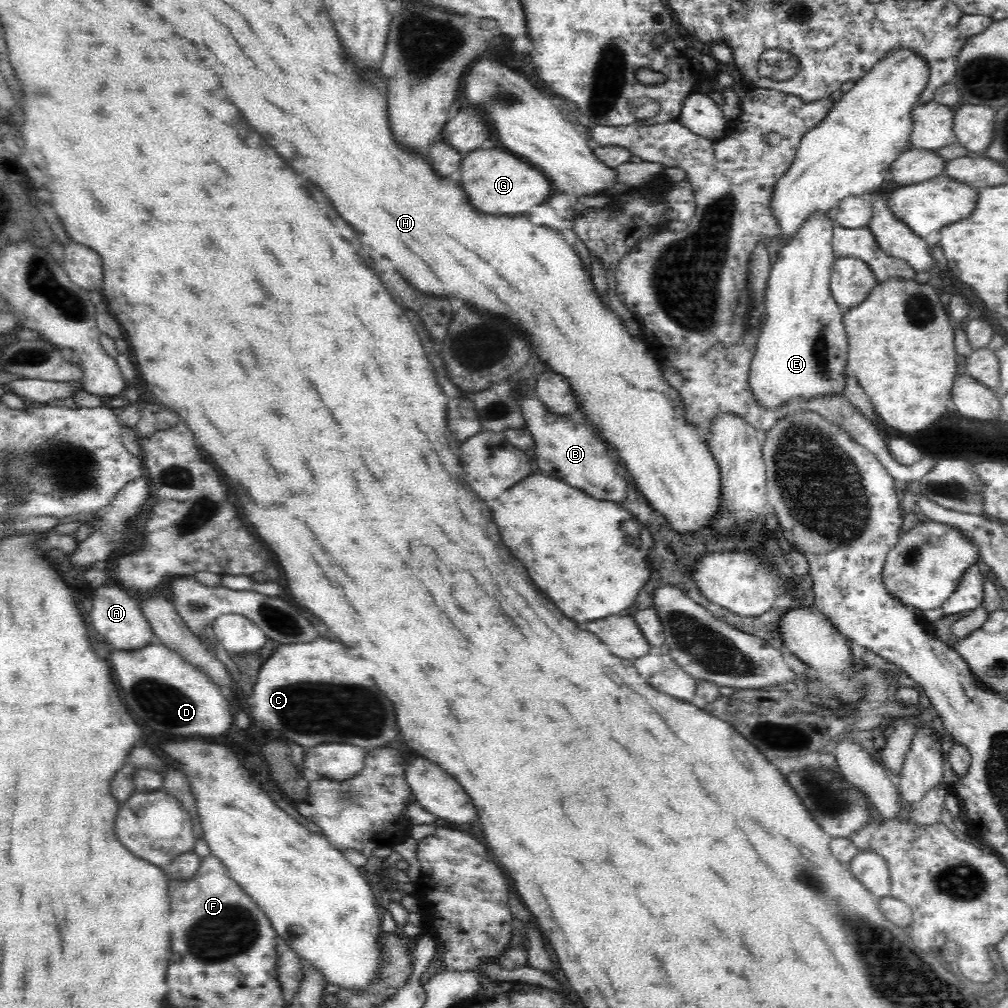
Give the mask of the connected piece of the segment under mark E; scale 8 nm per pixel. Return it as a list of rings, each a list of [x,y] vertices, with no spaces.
[[[812,213],[804,225],[798,232],[781,248],[779,255],[774,260],[774,265],[771,266],[769,277],[767,280],[767,290],[765,292],[765,318],[766,321],[760,326],[760,334],[756,340],[756,354],[754,354],[751,370],[749,373],[749,386],[753,391],[756,403],[768,409],[777,409],[782,403],[789,401],[792,398],[820,398],[820,396],[832,396],[832,394],[843,394],[844,386],[846,386],[847,364],[848,364],[848,341],[846,329],[843,321],[844,309],[836,302],[830,290],[830,282],[833,270],[834,261],[838,258],[834,254],[833,249],[833,228],[834,220],[828,217],[828,213]]]

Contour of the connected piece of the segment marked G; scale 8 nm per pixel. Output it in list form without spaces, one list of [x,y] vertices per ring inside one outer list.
[[[473,150],[464,158],[462,168],[462,186],[470,194],[472,204],[488,214],[522,214],[529,212],[532,206],[544,203],[550,196],[551,181],[538,168],[520,162],[516,156],[504,150]]]

